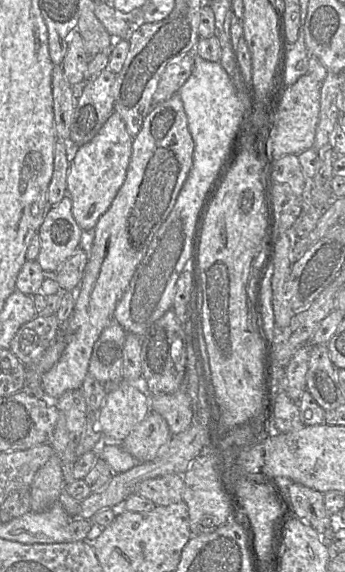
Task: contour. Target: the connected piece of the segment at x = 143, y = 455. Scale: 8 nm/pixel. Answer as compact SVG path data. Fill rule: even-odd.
M150 411L120 445L139 461L148 462L155 458L171 436L166 420L157 412Z

